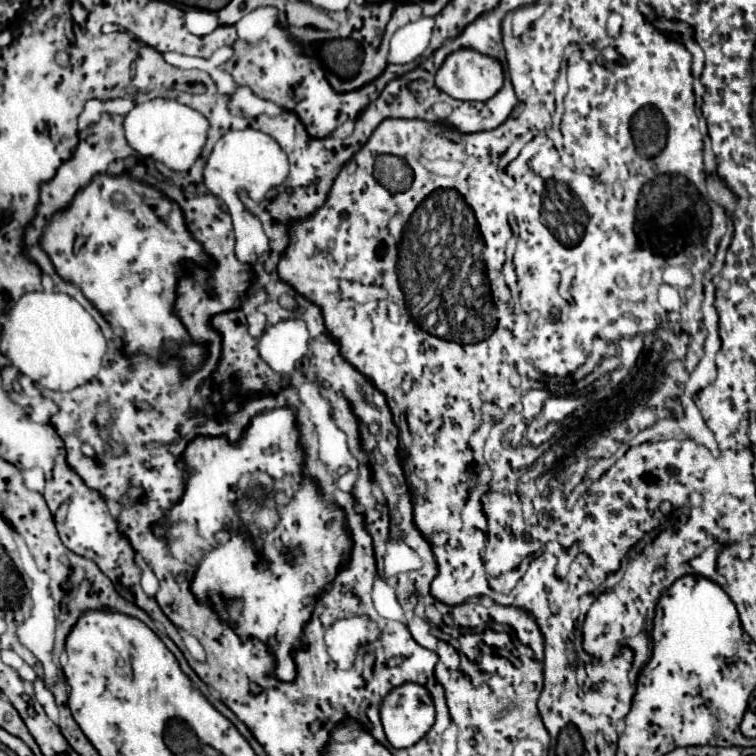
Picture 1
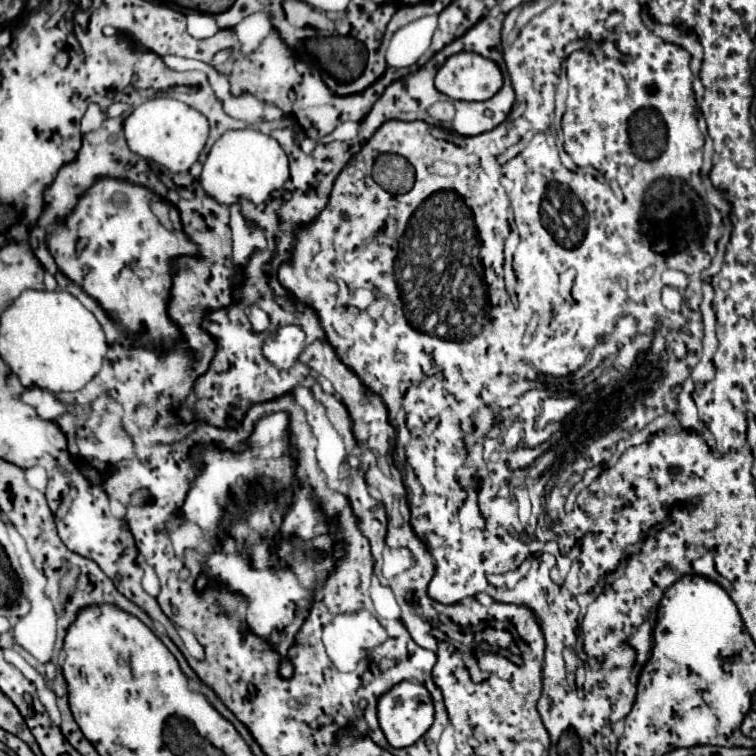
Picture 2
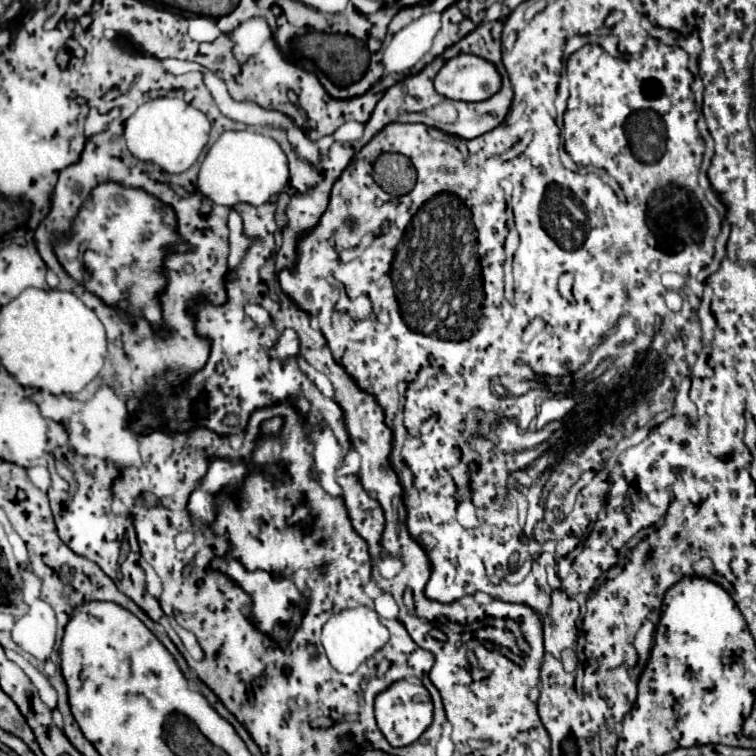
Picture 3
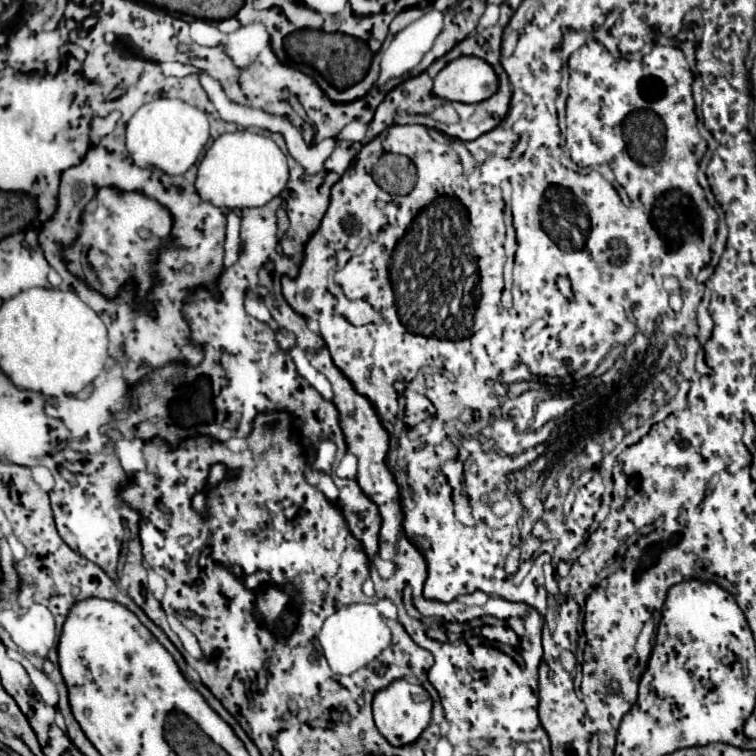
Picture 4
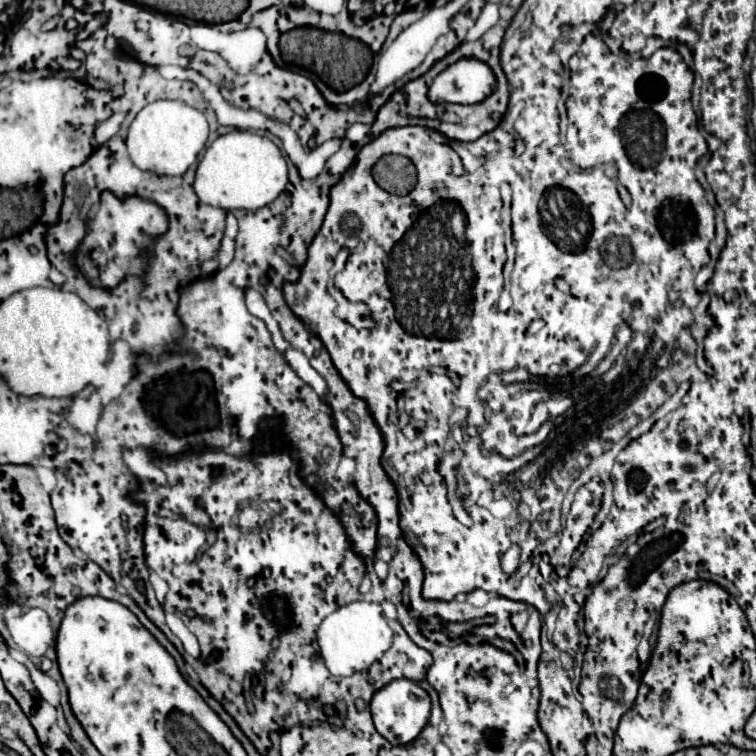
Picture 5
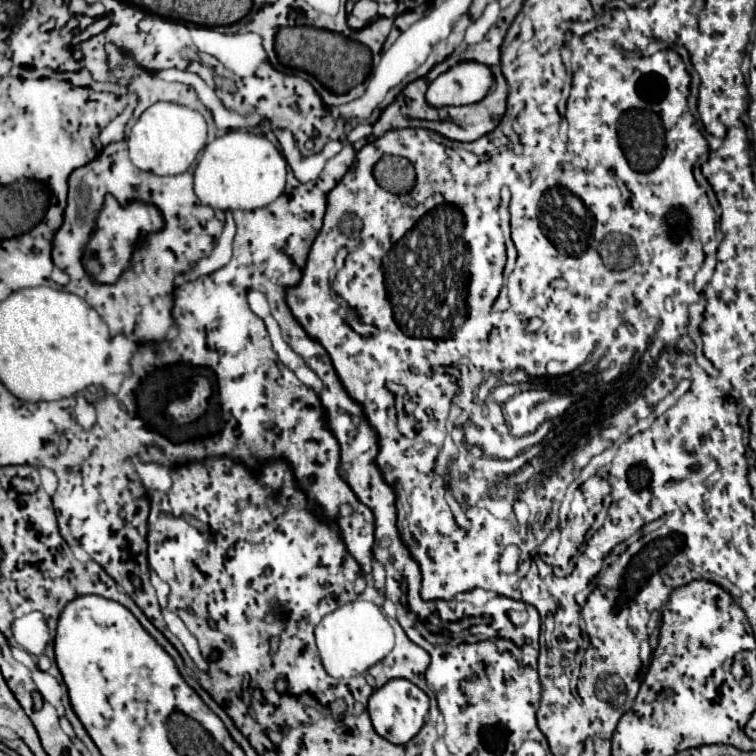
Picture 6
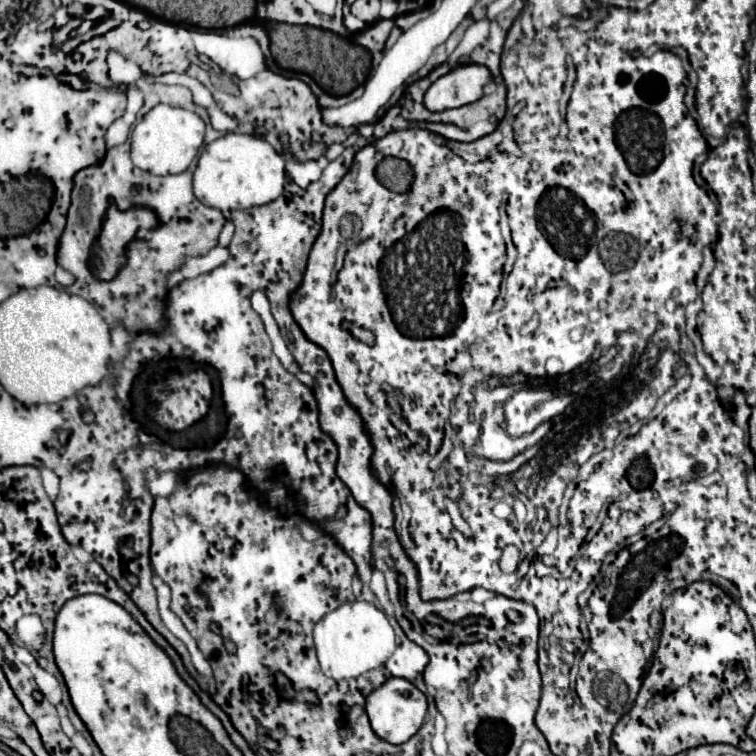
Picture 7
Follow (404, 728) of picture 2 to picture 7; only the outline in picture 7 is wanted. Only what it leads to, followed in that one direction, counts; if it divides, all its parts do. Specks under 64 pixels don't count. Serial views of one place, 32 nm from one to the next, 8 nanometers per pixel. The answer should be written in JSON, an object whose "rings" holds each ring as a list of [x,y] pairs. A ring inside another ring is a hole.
{"rings":[[[390,678],[366,698],[366,712],[376,736],[390,744],[404,744],[420,730],[428,712],[428,700],[412,682],[404,678]]]}

